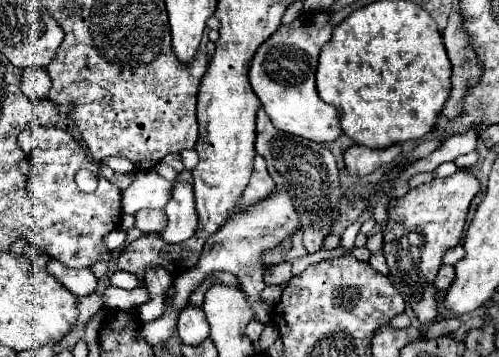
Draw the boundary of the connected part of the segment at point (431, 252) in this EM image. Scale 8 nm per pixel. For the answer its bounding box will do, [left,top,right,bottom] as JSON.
[383,169,479,323]

